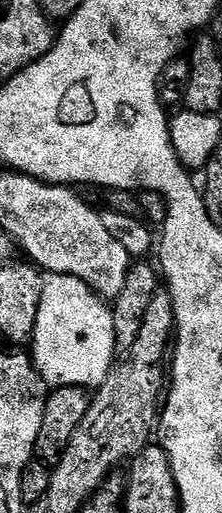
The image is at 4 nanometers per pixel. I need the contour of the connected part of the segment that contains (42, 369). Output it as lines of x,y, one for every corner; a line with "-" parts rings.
50,274
42,283
33,346
34,367
47,387
97,388
106,381
116,362
114,311
84,280
71,274

